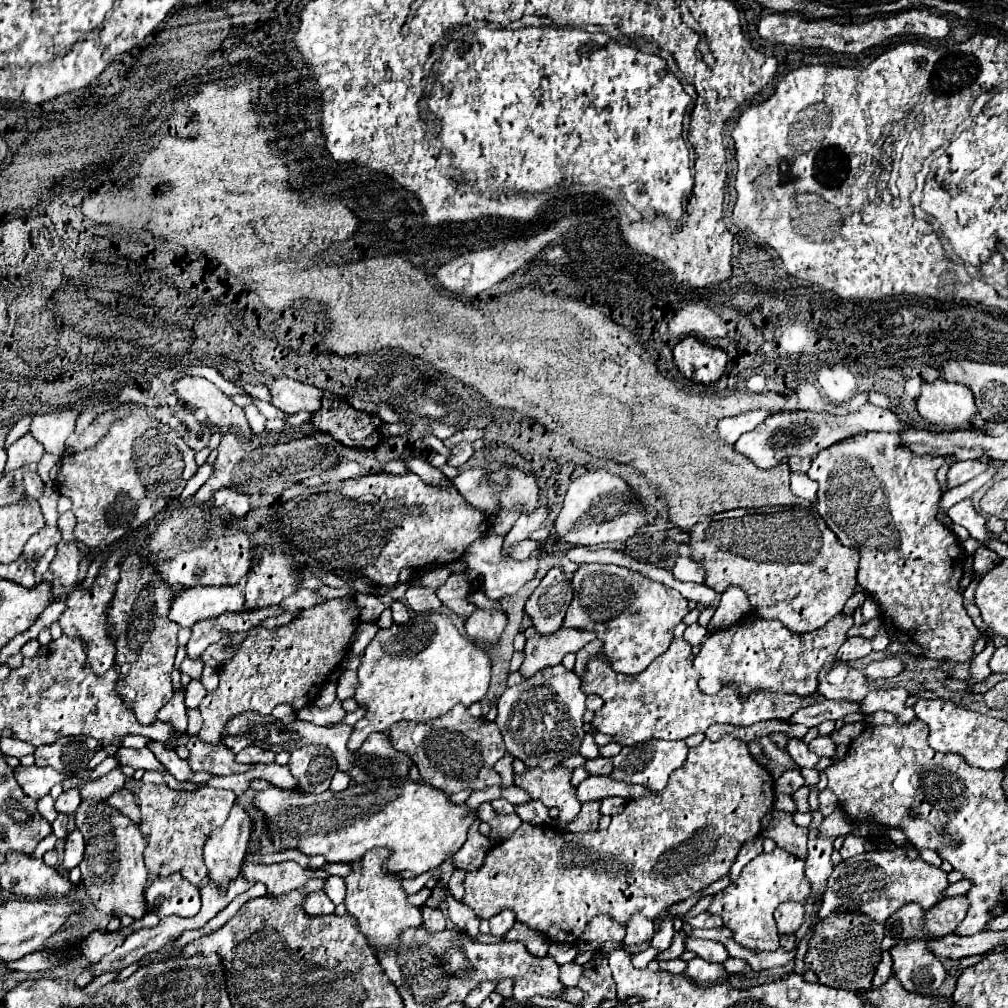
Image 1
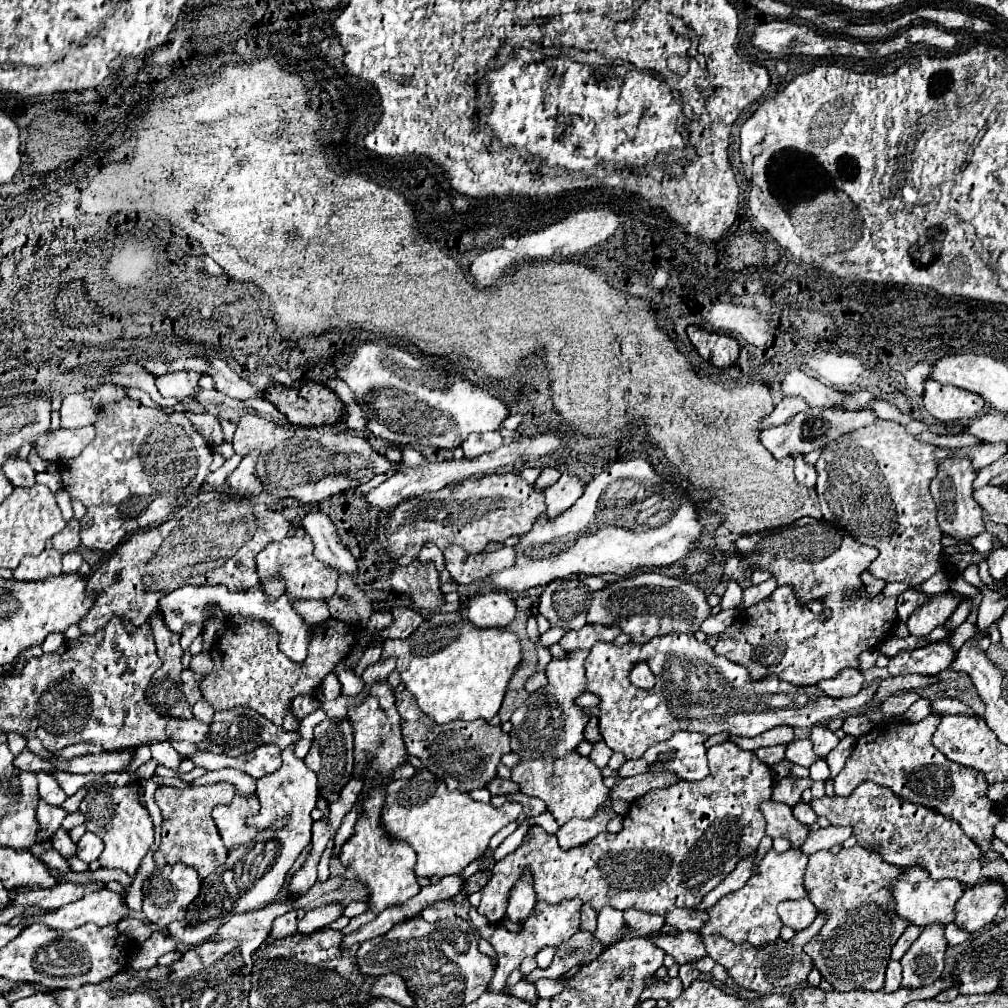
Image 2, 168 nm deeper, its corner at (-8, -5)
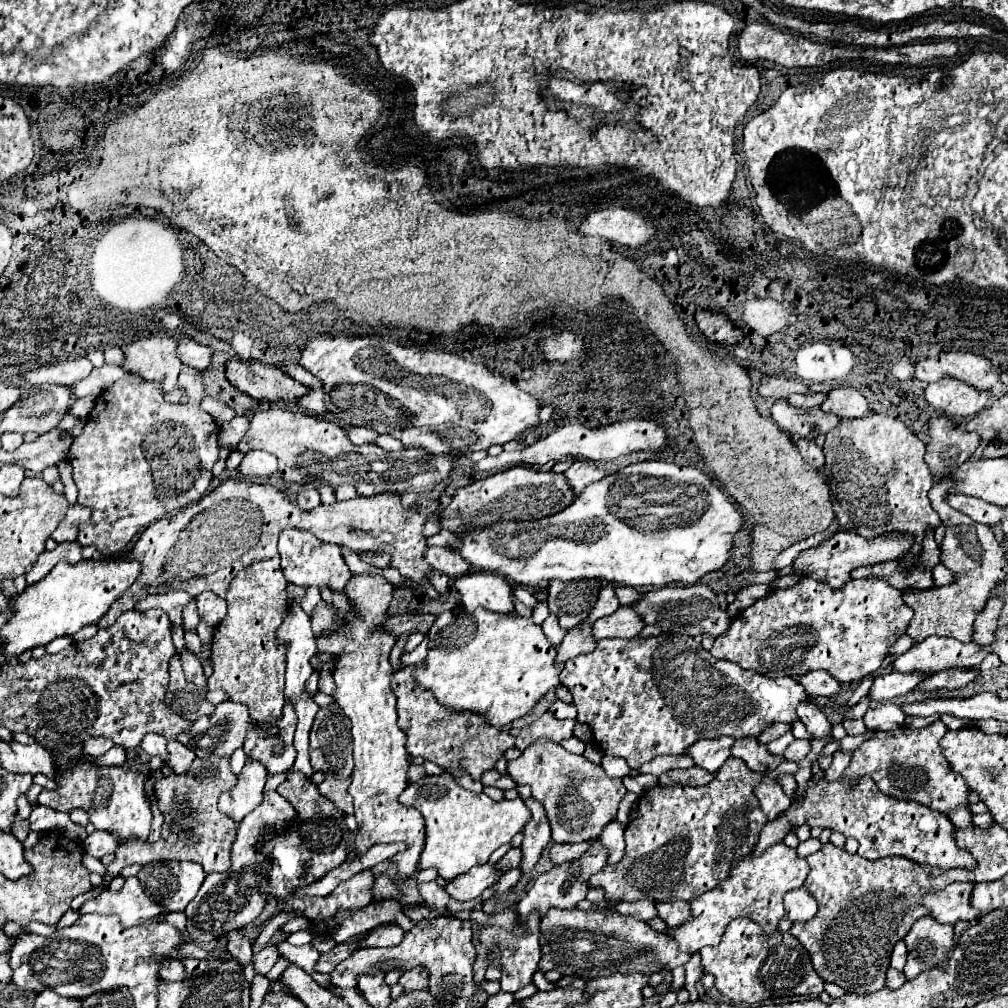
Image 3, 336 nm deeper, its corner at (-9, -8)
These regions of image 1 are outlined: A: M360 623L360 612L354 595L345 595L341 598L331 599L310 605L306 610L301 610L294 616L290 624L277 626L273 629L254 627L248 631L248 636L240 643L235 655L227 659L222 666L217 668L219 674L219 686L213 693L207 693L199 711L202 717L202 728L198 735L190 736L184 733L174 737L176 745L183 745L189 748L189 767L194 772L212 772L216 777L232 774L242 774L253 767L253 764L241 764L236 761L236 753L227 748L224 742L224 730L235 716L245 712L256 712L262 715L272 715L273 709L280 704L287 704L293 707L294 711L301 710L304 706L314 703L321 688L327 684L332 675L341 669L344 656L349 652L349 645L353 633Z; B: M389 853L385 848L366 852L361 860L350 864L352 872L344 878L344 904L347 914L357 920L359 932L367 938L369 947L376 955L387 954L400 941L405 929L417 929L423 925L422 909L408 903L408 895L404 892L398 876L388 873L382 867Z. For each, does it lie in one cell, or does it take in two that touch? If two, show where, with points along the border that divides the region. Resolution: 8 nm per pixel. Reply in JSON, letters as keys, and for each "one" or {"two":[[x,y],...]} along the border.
{"A":{"two":[[198,734],[198,738],[204,743],[222,743],[224,745]]},"B":"one"}

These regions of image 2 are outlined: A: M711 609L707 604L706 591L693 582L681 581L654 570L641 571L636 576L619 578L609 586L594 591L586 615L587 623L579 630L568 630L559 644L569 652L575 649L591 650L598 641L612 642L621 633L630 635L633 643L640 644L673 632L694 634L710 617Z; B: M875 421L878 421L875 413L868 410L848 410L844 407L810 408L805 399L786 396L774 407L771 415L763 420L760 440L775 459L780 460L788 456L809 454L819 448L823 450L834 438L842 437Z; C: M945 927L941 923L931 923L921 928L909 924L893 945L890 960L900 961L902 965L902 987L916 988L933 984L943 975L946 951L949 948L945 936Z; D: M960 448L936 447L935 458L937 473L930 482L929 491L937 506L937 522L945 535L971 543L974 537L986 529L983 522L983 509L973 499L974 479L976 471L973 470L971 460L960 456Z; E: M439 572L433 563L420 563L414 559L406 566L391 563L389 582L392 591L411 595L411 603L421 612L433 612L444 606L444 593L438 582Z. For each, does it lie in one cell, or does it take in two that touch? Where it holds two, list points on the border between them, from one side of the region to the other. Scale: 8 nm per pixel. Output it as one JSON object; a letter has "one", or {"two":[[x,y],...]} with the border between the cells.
{"A":{"two":[[587,623],[616,624],[622,632]]},"B":{"two":[[809,408],[807,407],[797,412],[782,423],[761,429]]},"C":{"two":[[922,928],[911,944],[900,960]]},"D":"one","E":"one"}

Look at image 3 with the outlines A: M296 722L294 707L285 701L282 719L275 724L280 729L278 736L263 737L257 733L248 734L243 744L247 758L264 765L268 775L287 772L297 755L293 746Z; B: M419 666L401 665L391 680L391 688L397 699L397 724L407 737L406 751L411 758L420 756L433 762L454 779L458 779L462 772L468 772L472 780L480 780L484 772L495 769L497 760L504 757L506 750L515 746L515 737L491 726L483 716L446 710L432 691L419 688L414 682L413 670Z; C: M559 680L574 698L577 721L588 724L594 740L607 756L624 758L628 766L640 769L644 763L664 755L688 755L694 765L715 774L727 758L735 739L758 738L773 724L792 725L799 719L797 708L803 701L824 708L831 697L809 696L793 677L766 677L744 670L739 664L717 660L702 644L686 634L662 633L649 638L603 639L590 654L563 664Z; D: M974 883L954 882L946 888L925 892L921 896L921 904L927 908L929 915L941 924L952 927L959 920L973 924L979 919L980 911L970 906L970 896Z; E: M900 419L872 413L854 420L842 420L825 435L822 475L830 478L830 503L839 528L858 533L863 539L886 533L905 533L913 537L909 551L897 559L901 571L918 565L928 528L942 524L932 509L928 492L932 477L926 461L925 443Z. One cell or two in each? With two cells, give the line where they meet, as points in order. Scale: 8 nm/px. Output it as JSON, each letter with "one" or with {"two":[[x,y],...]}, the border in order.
{"A":"one","B":"one","C":{"two":[[734,739],[730,735],[701,738],[694,741],[684,751],[685,754]]},"D":"one","E":"one"}

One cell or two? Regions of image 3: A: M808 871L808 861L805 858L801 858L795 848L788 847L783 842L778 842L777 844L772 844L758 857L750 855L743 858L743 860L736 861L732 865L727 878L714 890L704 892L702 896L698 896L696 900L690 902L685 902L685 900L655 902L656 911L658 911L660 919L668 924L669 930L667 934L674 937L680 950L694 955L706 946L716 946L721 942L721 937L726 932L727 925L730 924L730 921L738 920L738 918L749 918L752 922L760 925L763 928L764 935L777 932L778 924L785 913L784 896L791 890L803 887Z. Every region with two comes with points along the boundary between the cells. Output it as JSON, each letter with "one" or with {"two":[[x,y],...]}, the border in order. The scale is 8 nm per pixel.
{"A":{"two":[[689,902],[689,908],[693,917],[686,923],[669,929]]}}

